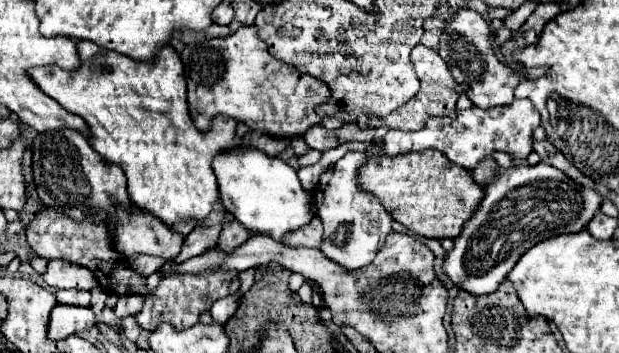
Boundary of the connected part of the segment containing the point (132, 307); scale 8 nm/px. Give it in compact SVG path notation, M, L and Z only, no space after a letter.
M132 294L132 296L122 296L116 304L116 316L118 318L124 318L128 314L138 314L142 310L142 304L144 304L144 296L138 296L138 294Z

